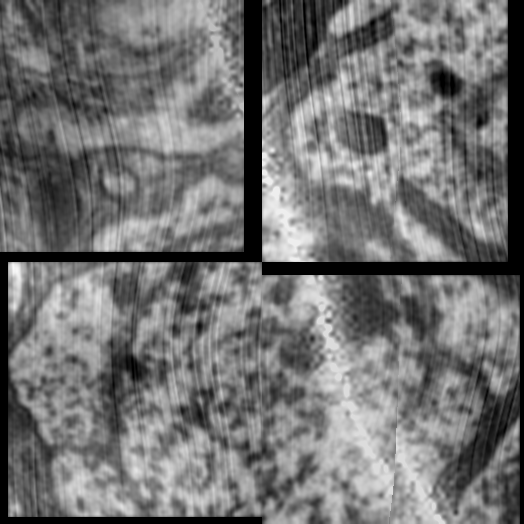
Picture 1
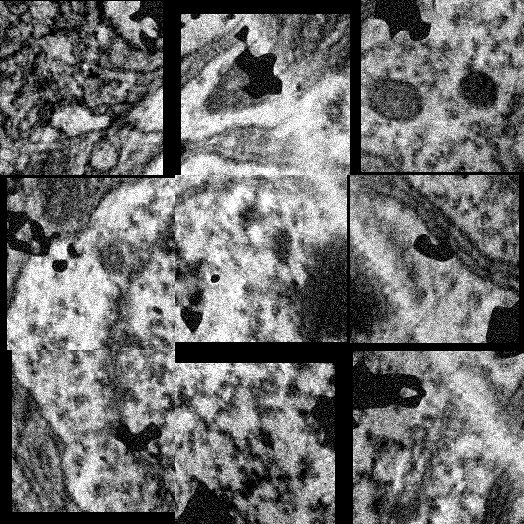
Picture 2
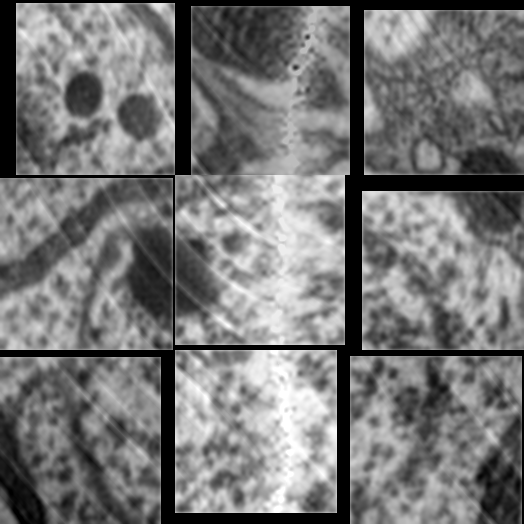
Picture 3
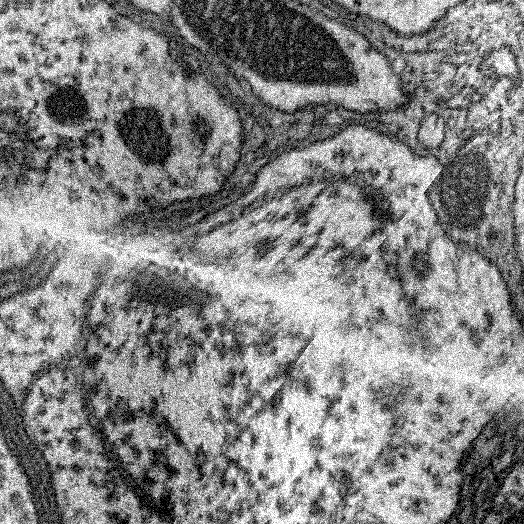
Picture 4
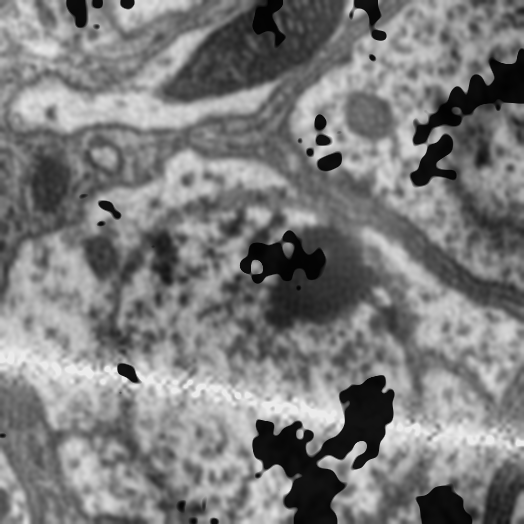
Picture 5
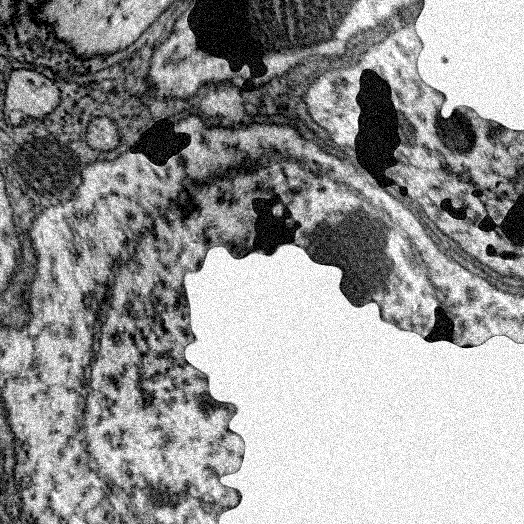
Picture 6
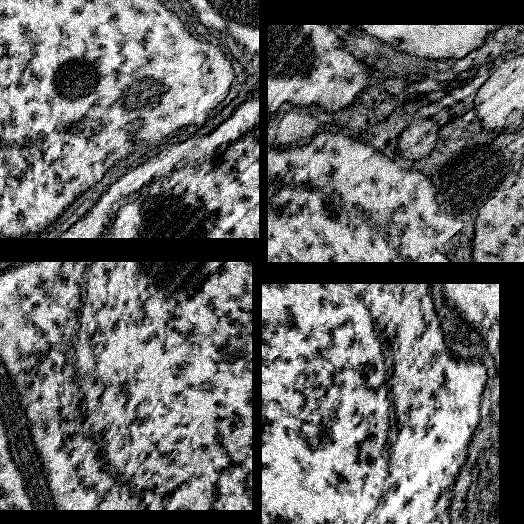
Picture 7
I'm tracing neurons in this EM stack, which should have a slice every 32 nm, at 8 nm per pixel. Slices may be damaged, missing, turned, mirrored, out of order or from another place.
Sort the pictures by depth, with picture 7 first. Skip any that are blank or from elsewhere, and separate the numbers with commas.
7, 6, 3, 4, 2, 1, 5

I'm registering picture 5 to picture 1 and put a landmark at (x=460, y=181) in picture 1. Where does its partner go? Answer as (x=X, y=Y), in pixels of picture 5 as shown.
(x=464, y=226)

